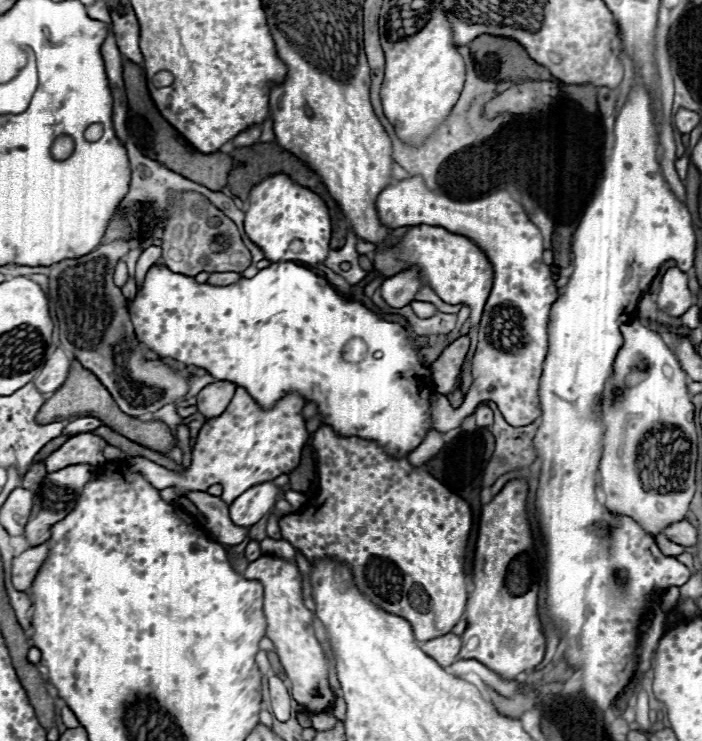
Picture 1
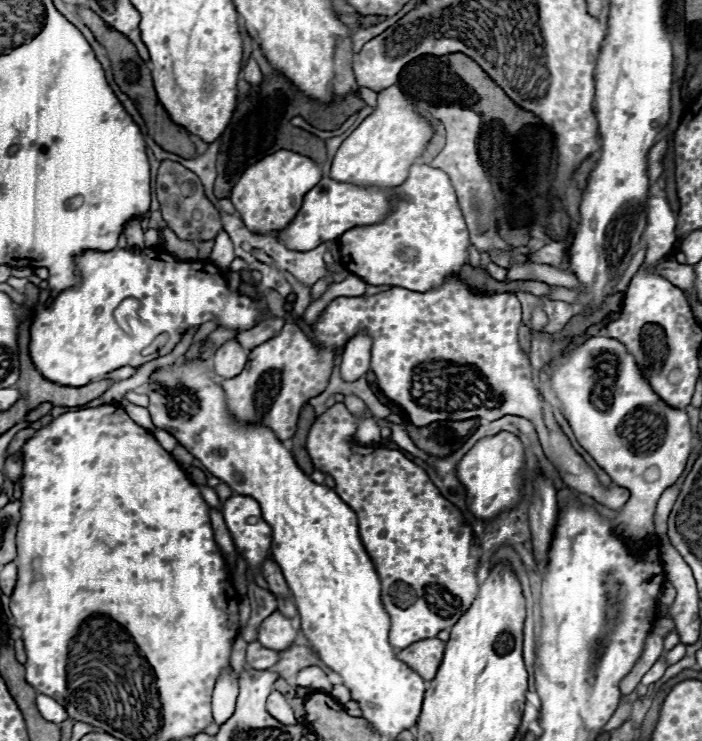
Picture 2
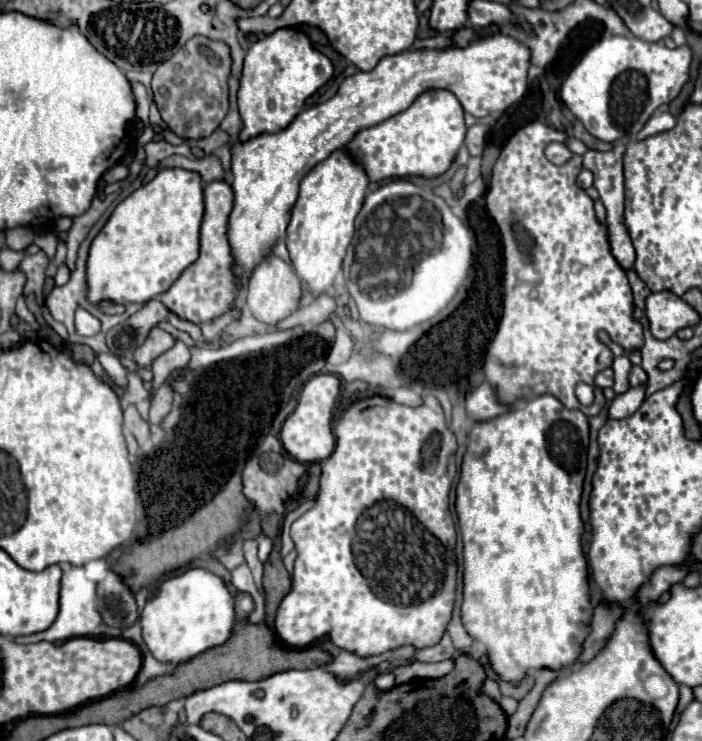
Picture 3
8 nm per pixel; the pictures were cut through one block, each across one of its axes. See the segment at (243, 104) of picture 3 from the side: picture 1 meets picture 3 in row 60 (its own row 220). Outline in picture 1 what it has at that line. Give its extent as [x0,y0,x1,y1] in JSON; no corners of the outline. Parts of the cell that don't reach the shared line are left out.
[244,174,331,264]

